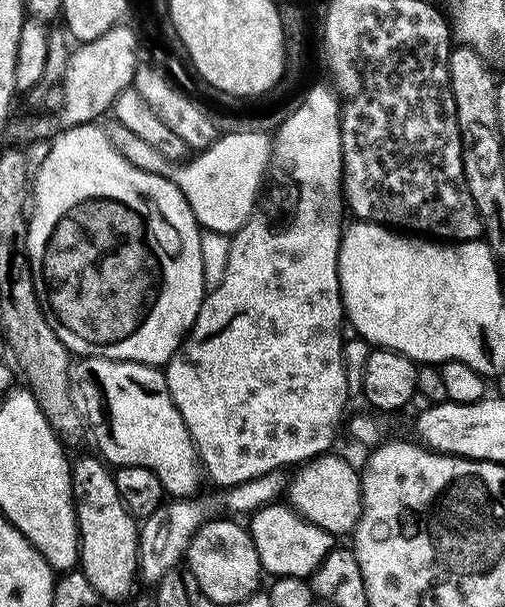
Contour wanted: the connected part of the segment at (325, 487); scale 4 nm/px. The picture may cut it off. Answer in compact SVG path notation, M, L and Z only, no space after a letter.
M324 454L308 460L306 464L294 469L295 477L285 484L285 500L304 520L315 524L321 530L338 534L338 532L354 533L363 509L361 498L361 472L343 456Z

